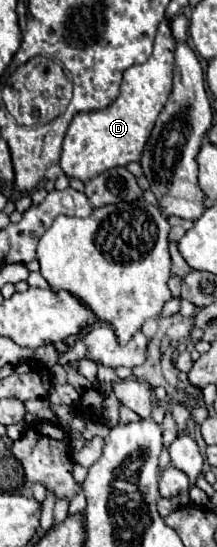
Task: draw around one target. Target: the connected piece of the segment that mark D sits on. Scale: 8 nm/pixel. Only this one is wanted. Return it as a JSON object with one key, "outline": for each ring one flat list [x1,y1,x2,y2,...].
{"outline":[[162,21,156,33,154,51,148,57,148,61,142,65,132,65,124,71,124,81,118,99,102,111,80,113,74,117,66,133,60,157,60,167,68,177,90,181,106,169,122,167,130,161,140,159,142,147,146,145,152,127,172,93,174,49,176,41,172,37,170,21]]}

